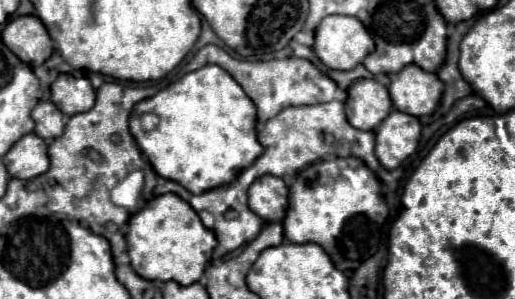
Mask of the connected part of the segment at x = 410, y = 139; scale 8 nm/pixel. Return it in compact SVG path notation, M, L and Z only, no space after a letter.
M392 110L376 130L376 154L384 168L398 168L410 154L416 152L420 140L420 120Z

